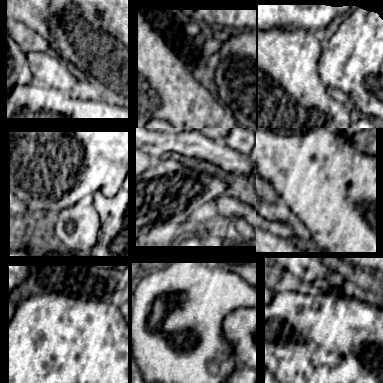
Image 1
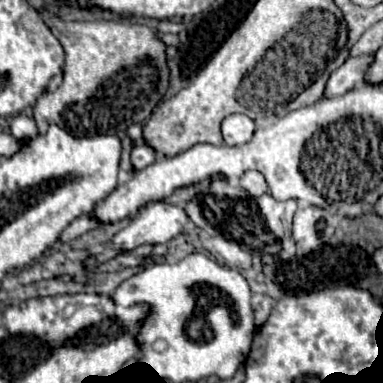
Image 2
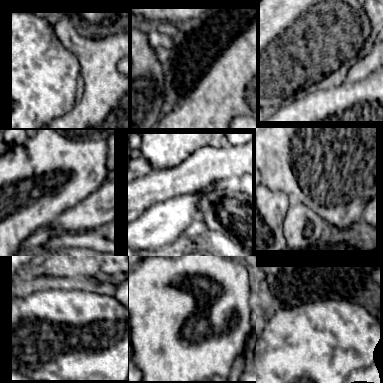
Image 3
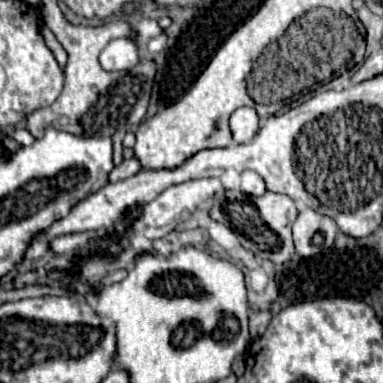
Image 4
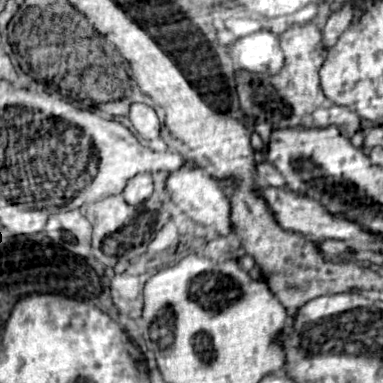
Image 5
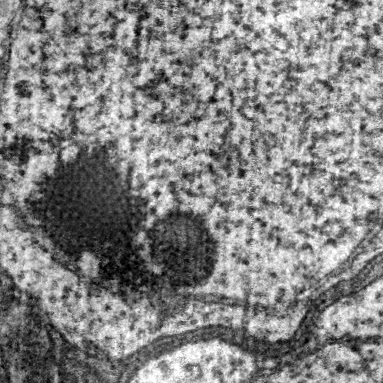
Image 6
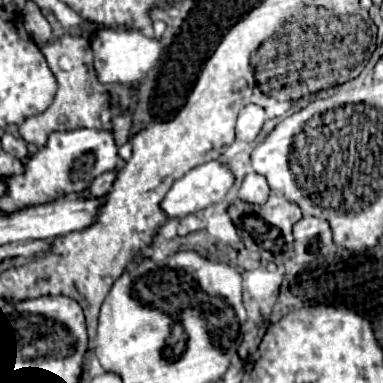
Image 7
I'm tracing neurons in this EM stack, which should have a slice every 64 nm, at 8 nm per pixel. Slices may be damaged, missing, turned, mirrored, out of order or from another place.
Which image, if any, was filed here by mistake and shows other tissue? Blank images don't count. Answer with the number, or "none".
6

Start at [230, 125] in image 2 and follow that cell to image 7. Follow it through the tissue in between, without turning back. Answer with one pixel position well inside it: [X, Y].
[248, 125]

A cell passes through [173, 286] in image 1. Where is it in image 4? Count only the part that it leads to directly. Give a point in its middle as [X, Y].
[181, 320]

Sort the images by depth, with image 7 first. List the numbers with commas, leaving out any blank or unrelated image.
7, 5, 4, 3, 2, 1

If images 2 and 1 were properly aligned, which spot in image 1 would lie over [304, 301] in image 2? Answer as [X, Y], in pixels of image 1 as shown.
[88, 312]

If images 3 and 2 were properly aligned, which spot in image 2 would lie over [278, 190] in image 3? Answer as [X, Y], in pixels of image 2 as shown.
[285, 199]

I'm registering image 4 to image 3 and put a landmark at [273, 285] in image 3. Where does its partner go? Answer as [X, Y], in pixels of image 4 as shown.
[278, 275]

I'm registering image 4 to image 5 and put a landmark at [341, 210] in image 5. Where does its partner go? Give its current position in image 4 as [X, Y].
[42, 209]

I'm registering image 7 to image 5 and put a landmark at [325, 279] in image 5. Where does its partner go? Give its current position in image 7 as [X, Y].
[59, 279]

